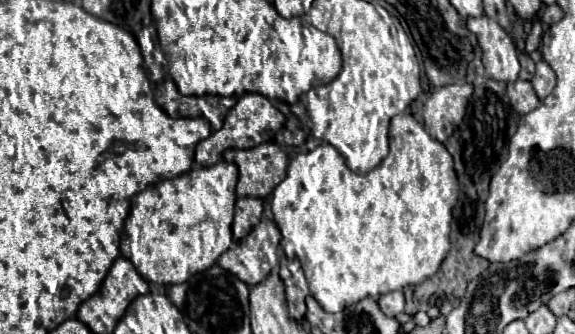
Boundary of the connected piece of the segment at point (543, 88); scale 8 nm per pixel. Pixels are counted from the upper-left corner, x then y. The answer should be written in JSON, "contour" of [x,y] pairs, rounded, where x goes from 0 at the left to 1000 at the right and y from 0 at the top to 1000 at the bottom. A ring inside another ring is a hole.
{"contour":[[[939,180],[932,192],[932,222],[925,234],[925,257],[929,257],[929,269],[932,269],[939,299],[950,293],[963,269],[963,257],[967,257],[967,222],[946,180]]]}

